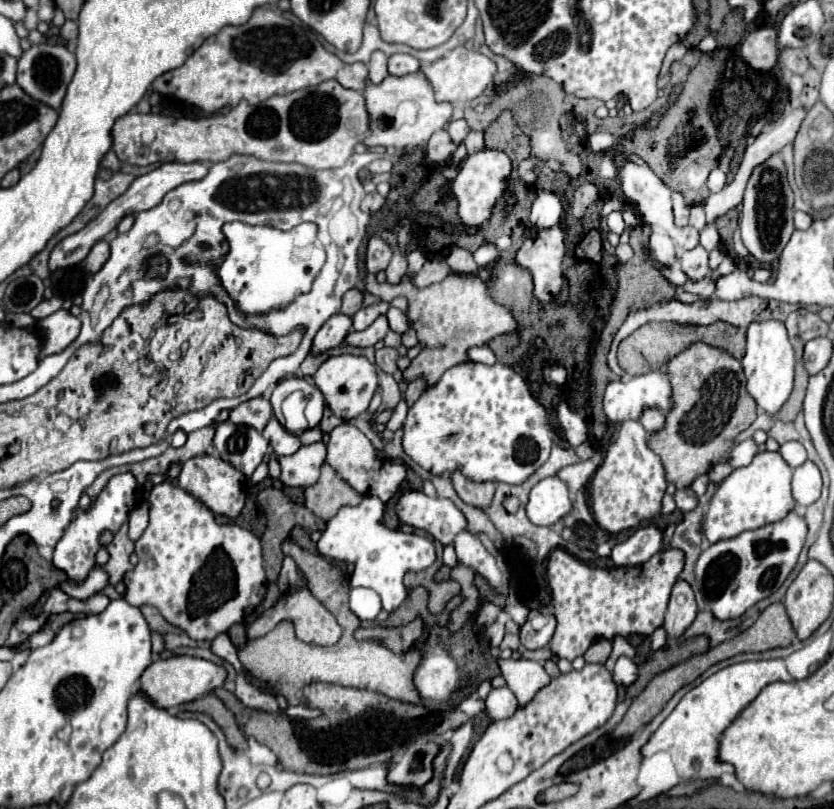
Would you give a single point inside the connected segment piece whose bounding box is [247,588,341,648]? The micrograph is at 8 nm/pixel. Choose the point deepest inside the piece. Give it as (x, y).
(314, 624)

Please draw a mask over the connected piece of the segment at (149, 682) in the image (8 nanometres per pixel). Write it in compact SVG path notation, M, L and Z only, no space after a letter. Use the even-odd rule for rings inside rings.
M173 656L167 660L157 660L151 666L145 668L145 672L139 678L139 692L157 708L173 708L185 702L191 702L195 698L201 698L209 694L211 690L219 688L227 678L227 672L223 666L217 666L209 660L191 658L191 656Z

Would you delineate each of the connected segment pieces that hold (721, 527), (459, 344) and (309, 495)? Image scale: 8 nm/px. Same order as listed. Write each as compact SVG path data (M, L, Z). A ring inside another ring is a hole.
M759 452L755 454L753 462L749 466L743 468L735 468L715 490L713 498L709 500L709 508L705 514L705 522L701 526L701 532L705 534L705 538L715 544L719 540L729 540L739 536L745 530L755 530L761 528L763 524L773 524L775 520L783 520L783 516L787 516L787 512L795 510L795 500L791 494L791 476L793 476L793 468L781 458L779 452Z
M407 272L407 278L401 284L389 286L387 282L379 284L375 274L365 276L365 290L369 294L385 300L397 296L405 296L409 300L407 318L417 332L421 354L415 360L411 360L411 366L407 370L403 370L403 378L407 382L413 382L415 378L425 378L427 386L435 386L445 370L471 360L471 348L487 346L487 342L495 336L517 328L515 318L501 304L493 302L487 284L479 280L475 274L451 274L443 282L431 284L427 288L415 288L411 284L411 278L413 275Z
M323 464L319 480L305 488L305 506L311 512L319 512L319 518L325 522L331 520L341 506L357 506L361 500L361 494L341 480L329 464Z

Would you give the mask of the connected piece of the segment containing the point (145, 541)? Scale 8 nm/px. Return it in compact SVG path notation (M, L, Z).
M169 482L153 486L147 502L151 520L143 536L135 542L139 562L135 570L127 572L123 578L127 588L123 596L129 604L151 604L159 608L169 624L185 630L193 640L213 640L217 634L227 632L235 622L244 620L265 598L267 578L259 538L237 524L217 524L213 512L203 502Z

